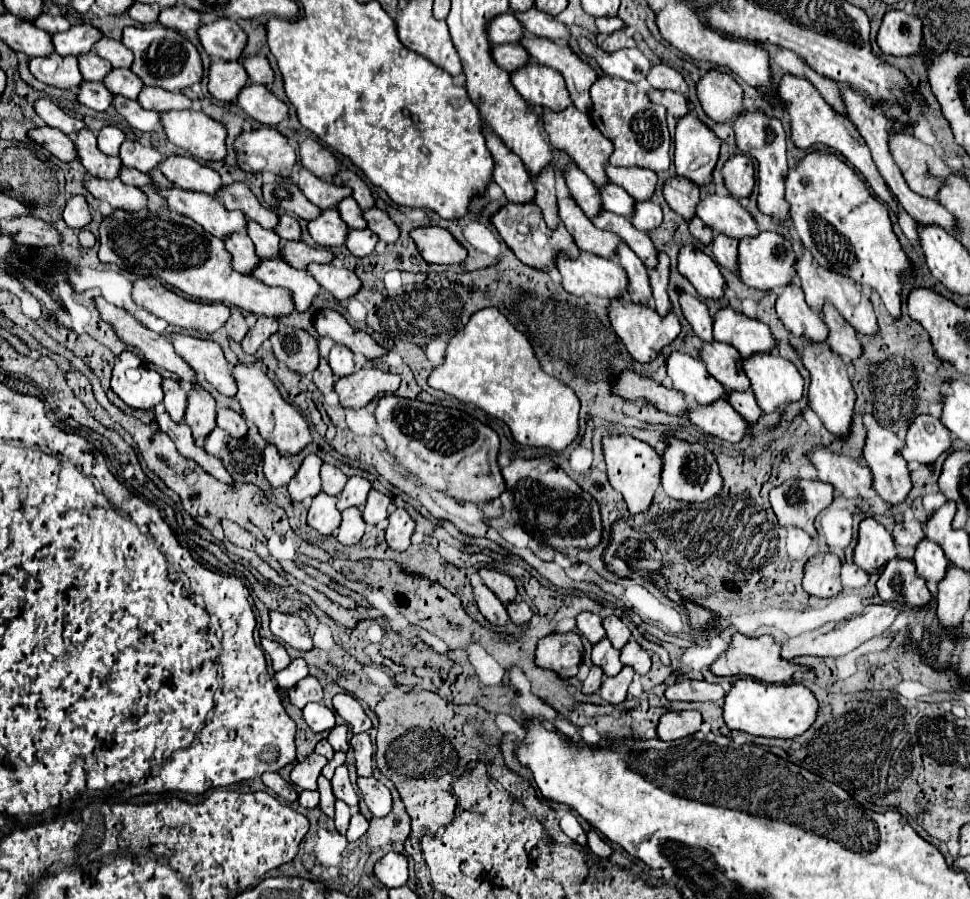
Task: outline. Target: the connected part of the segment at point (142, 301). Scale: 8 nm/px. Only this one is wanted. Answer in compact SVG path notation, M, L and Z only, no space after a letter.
M139 278L139 280L133 284L133 300L135 300L135 304L143 306L143 308L149 310L151 314L155 314L157 318L167 320L167 322L173 324L173 326L193 328L193 330L207 332L207 334L219 330L219 328L227 322L227 318L229 318L229 314L231 314L229 306L225 306L225 304L201 304L201 302L185 300L183 296L177 296L175 292L167 290L157 278Z

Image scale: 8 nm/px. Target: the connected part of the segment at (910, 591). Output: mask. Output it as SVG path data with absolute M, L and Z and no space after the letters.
M901 558L887 562L877 580L877 590L885 602L899 600L909 606L923 606L933 598L925 580L917 574L915 564Z

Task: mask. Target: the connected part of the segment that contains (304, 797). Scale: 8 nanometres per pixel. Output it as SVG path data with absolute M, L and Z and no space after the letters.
M299 792L299 804L303 808L315 808L319 804L319 792Z

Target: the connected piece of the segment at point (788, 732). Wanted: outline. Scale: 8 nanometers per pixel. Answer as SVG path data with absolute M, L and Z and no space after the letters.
M737 680L725 696L723 718L729 728L763 738L795 738L811 728L817 718L817 698L803 684L767 684L757 680Z

